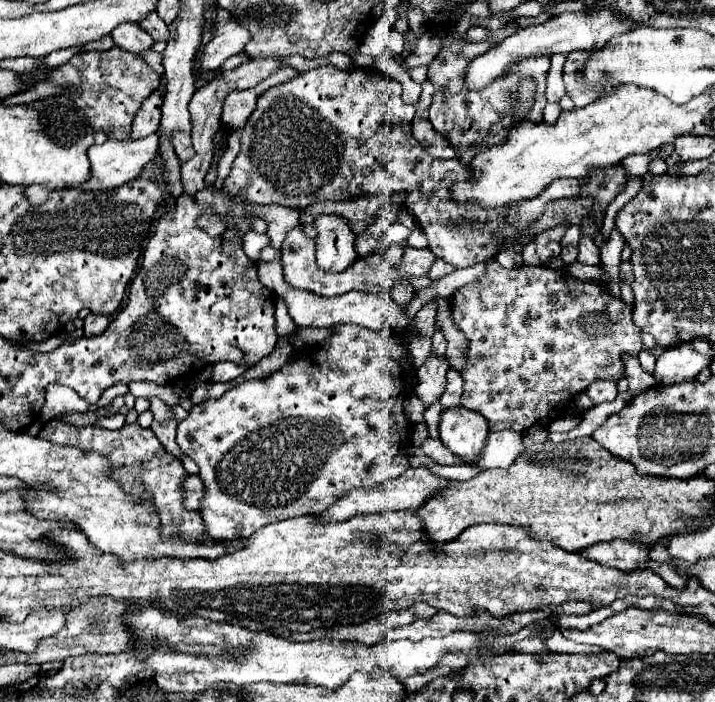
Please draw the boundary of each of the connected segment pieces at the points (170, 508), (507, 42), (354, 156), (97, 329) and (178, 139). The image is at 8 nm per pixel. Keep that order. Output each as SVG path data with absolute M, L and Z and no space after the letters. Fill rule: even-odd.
M51 420L45 424L45 430L39 432L41 438L45 440L53 440L55 444L61 444L61 446L75 446L79 450L85 450L85 452L97 452L101 456L105 456L109 460L109 478L113 478L123 490L125 494L129 496L135 496L137 500L141 498L149 498L151 500L151 506L155 508L155 512L159 514L159 520L161 520L161 536L165 538L175 538L179 536L181 540L187 540L187 542L201 542L203 540L203 534L205 534L205 524L201 522L201 514L199 512L191 512L185 508L183 504L183 494L181 494L181 484L183 480L189 476L181 464L179 458L171 456L165 452L165 448L159 444L159 440L155 438L153 430L151 428L139 428L139 426L123 426L121 430L105 430L101 426L85 426L85 428L77 428L77 426L71 426L67 422L61 422L61 420Z
M597 10L593 14L583 12L563 12L553 18L549 18L545 24L519 28L515 34L507 36L503 42L489 48L489 52L473 58L465 72L465 90L481 90L501 78L501 74L507 72L507 68L515 62L527 60L527 58L539 58L539 56L553 56L553 54L571 54L577 50L591 50L595 46L603 46L613 36L623 34L625 30L635 28L633 22L621 20L611 10Z
M323 66L315 68L303 74L297 74L293 80L273 86L265 90L259 100L255 112L249 116L243 134L241 134L241 152L237 154L229 176L223 182L223 190L227 194L233 194L241 200L249 200L253 204L281 204L289 208L305 208L319 200L345 200L355 194L395 194L399 190L407 190L409 196L405 204L415 212L421 230L425 232L429 240L429 248L437 258L443 258L445 262L453 264L455 268L467 268L477 262L491 260L499 248L507 243L527 243L533 240L535 234L563 224L583 224L585 232L583 236L593 238L597 224L587 218L589 210L581 208L575 200L559 200L551 202L545 208L545 214L541 220L523 232L511 230L509 224L505 224L503 216L507 213L507 206L485 210L479 206L457 206L449 200L449 188L455 182L461 182L463 178L469 178L469 166L461 164L459 160L439 160L425 152L425 148L411 136L411 124L403 122L399 118L385 116L385 104L389 100L389 92L385 90L385 84L389 84L389 78L381 72L367 70L367 68L351 68L351 70L339 70L335 66ZM465 216L465 218L477 218L475 227L483 228L483 232L471 232L468 236L461 230L449 230L447 220Z
M89 314L85 320L83 320L83 336L85 338L93 338L93 336L99 336L107 326L109 326L109 318L107 316L97 316L97 314Z
M175 130L171 134L171 142L173 142L173 148L175 148L175 154L181 162L193 158L193 146L191 146L191 136L183 130Z

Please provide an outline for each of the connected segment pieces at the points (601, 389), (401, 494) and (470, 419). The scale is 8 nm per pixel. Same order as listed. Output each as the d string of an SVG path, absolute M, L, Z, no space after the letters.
M597 380L597 382L591 382L589 388L585 390L585 394L595 402L595 404L601 404L601 402L611 402L615 400L617 396L617 386L613 380Z
M425 466L409 468L405 474L401 474L393 482L385 482L381 486L375 486L373 490L349 490L349 494L345 494L345 498L339 498L333 506L329 506L329 510L323 510L321 514L313 514L313 518L317 518L319 522L341 522L341 520L349 520L357 514L393 512L393 510L409 510L409 508L413 510L413 508L421 506L427 496L431 498L433 490L443 488L447 482L449 480L431 474Z
M463 406L445 408L439 422L441 442L461 460L473 462L479 458L479 452L487 440L489 426L481 414L465 410Z

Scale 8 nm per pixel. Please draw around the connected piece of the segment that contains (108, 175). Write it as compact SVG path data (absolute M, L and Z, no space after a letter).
M151 134L151 136L147 136L147 138L141 138L141 140L107 140L107 142L103 142L103 144L93 144L89 150L87 150L87 156L91 158L91 178L87 180L87 182L83 182L81 186L77 186L77 188L81 188L81 190L111 190L111 188L117 188L117 186L123 186L123 184L127 184L127 182L131 182L133 178L137 178L137 174L143 170L143 166L147 164L147 162L151 162L153 158L155 158L155 154L157 154L157 134Z

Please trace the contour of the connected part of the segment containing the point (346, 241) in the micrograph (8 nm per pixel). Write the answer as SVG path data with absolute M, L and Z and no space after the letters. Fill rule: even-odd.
M323 214L315 218L313 224L317 230L317 264L325 272L343 272L357 258L353 250L355 234L339 222L346 222L340 215ZM329 222L337 222L336 227Z

